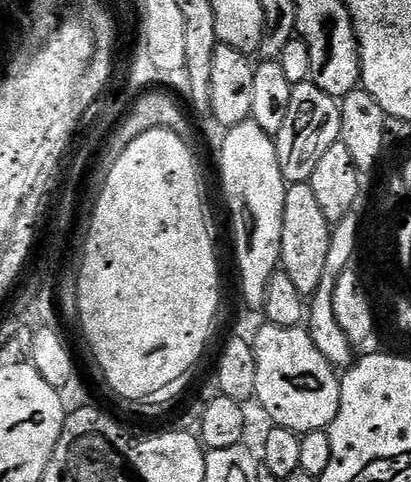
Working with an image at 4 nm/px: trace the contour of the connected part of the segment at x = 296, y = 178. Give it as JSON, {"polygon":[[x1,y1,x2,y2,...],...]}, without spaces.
{"polygon":[[310,80,295,83,282,132,274,135,274,141,278,152,278,168,282,168,285,182,311,183,314,168,318,168,318,160,322,160,323,154,340,141,340,102,322,92]]}

